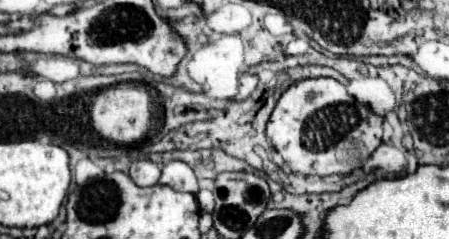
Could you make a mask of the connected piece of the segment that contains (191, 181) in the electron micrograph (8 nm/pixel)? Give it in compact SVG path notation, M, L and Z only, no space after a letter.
M170 161L162 165L162 175L158 179L160 185L168 185L176 191L186 191L196 195L198 193L198 179L192 173L192 169L188 165L184 165L182 161Z

